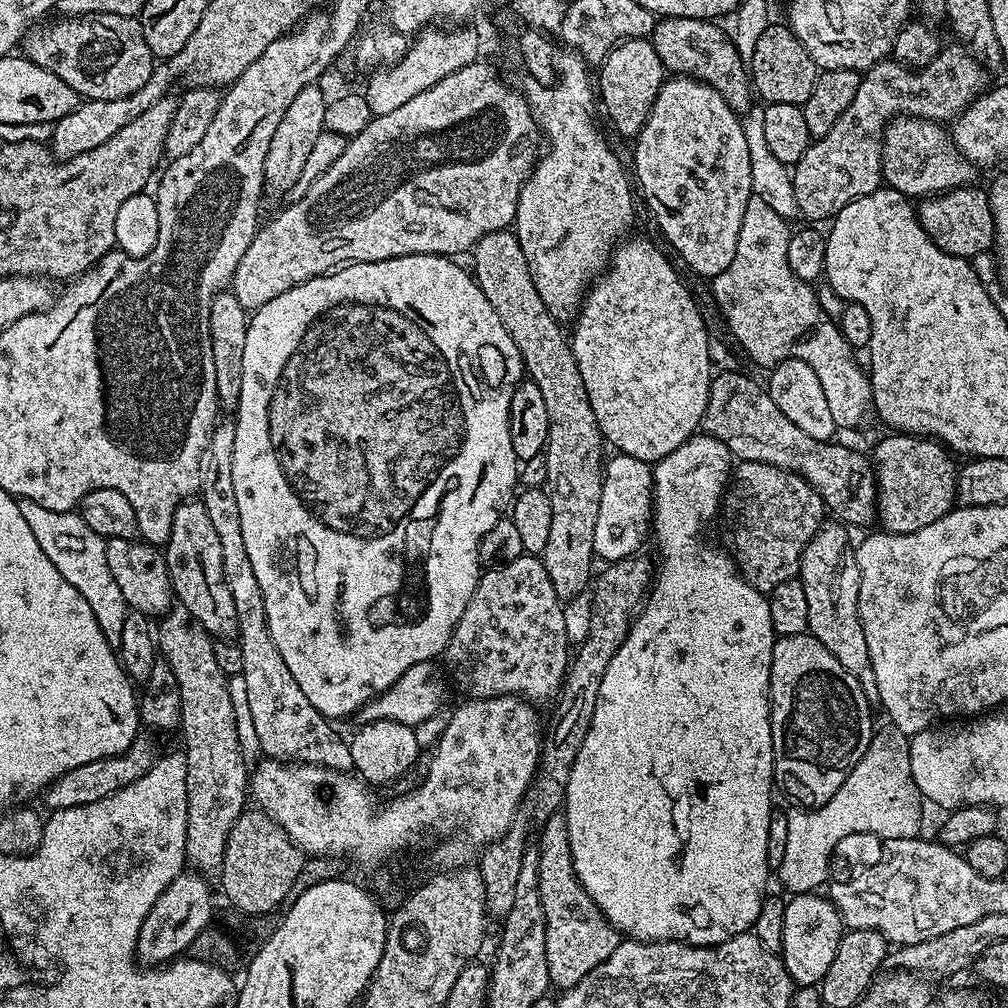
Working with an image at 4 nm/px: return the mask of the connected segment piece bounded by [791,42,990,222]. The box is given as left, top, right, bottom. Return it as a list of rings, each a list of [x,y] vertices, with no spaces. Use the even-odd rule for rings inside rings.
[[[952,42],[949,48],[948,45],[941,47],[940,53],[934,58],[934,62],[930,62],[930,66],[926,66],[925,68],[907,68],[905,64],[900,64],[891,58],[878,61],[873,68],[869,68],[867,72],[863,73],[860,85],[858,86],[858,94],[854,94],[854,102],[850,102],[850,106],[846,106],[842,118],[838,118],[838,122],[834,122],[834,127],[830,130],[830,134],[813,139],[809,143],[806,154],[802,154],[802,158],[791,169],[797,213],[801,217],[804,215],[808,219],[805,221],[808,222],[816,222],[812,220],[825,220],[825,222],[828,222],[835,218],[850,202],[854,202],[863,196],[868,196],[871,192],[877,192],[882,186],[882,146],[884,145],[884,132],[888,128],[890,121],[895,117],[903,115],[917,116],[919,120],[930,120],[933,122],[955,121],[956,117],[968,109],[972,105],[973,100],[979,99],[985,89],[989,87],[990,82],[988,82],[987,75],[989,76],[989,73],[986,71],[984,65],[967,48],[956,42]]]

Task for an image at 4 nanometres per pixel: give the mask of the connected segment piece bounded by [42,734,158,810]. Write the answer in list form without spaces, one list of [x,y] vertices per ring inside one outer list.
[[[144,734],[137,735],[133,744],[120,756],[107,756],[98,762],[86,762],[86,766],[78,766],[59,776],[54,783],[44,789],[42,801],[44,800],[48,810],[90,806],[90,802],[102,802],[102,798],[114,794],[118,790],[130,786],[138,778],[142,778],[142,774],[151,770],[157,759],[158,751],[156,752],[155,746],[144,737]]]

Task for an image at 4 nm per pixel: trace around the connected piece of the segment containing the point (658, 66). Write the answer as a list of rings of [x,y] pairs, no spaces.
[[[651,39],[623,40],[606,54],[598,66],[598,100],[608,120],[628,138],[634,138],[646,126],[646,118],[658,98],[658,90],[666,79],[666,69],[658,50],[654,50]]]

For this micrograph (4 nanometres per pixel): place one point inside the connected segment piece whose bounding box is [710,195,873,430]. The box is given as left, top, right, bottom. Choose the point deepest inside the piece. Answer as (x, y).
(775, 316)

